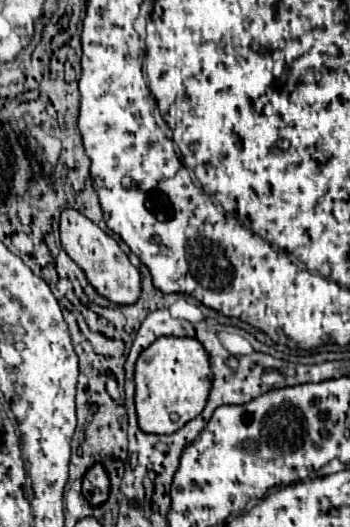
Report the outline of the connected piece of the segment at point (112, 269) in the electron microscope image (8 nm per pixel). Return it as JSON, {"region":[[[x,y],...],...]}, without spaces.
{"region":[[[64,209],[60,216],[61,247],[83,269],[88,281],[108,301],[116,305],[130,305],[140,297],[140,273],[130,263],[120,245],[106,235],[96,223],[74,209]]]}

